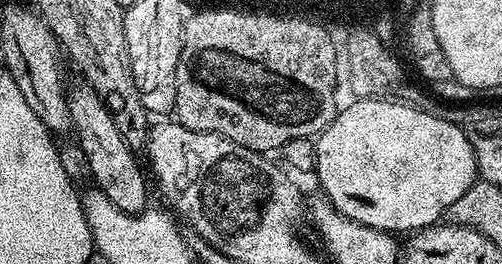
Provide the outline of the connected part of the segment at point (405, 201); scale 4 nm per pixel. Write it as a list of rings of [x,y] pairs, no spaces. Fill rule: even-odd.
[[[355,100],[350,107],[337,112],[323,133],[315,138],[314,144],[314,177],[320,180],[320,185],[328,196],[325,197],[327,204],[333,205],[351,221],[393,235],[408,235],[417,229],[437,224],[447,214],[450,203],[466,195],[478,177],[476,156],[463,128],[436,117],[434,113],[424,113],[412,105]]]

